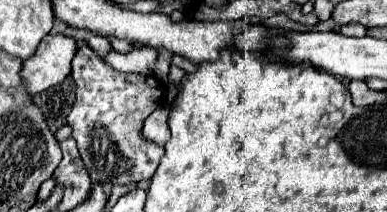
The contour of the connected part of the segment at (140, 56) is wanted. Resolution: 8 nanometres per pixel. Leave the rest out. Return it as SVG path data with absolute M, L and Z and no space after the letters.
M133 49L131 53L123 55L117 51L111 51L107 57L103 57L105 63L109 63L117 71L127 73L155 73L157 53L155 49Z

